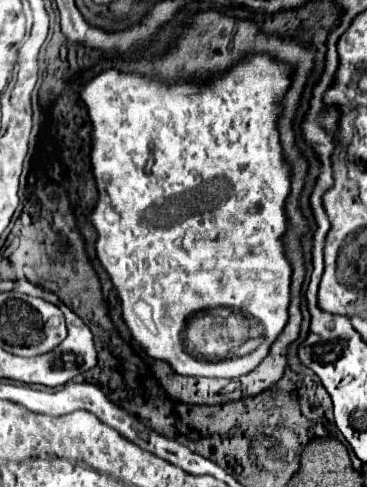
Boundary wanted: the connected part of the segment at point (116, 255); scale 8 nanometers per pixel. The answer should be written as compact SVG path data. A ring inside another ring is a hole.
M255 55L231 71L215 75L205 87L183 81L163 85L161 81L145 79L137 73L119 73L109 69L96 74L81 89L91 115L95 139L91 163L99 183L99 203L95 205L89 221L99 235L97 257L119 293L123 319L135 341L145 347L151 357L167 361L179 375L237 379L261 363L271 343L287 323L291 265L283 253L281 235L287 227L283 207L289 191L289 167L281 157L275 121L279 101L289 87L289 79L289 65L265 55ZM151 145L155 145L155 161L147 173ZM219 305L239 309L261 319L265 327L265 343L243 357L225 359L225 363L197 361L185 353L181 332L189 315L199 309Z

